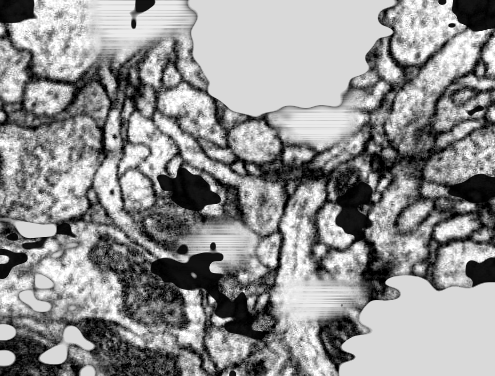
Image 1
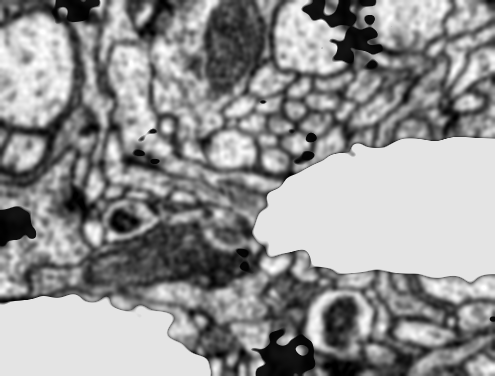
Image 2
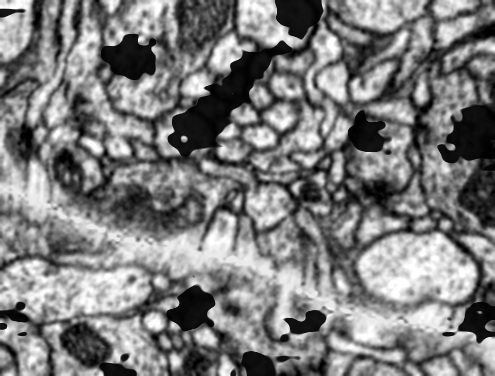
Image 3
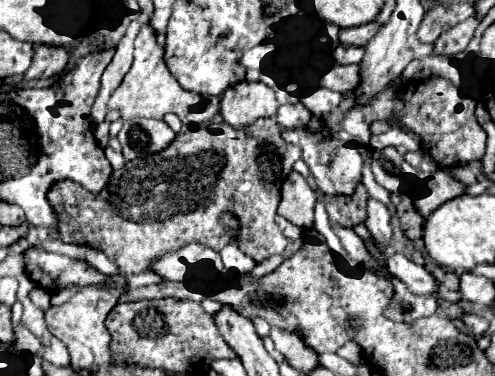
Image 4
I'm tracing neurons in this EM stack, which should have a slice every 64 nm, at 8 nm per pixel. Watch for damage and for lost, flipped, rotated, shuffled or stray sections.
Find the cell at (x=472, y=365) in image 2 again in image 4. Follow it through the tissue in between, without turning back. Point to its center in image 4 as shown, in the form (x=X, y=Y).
(x=475, y=324)

